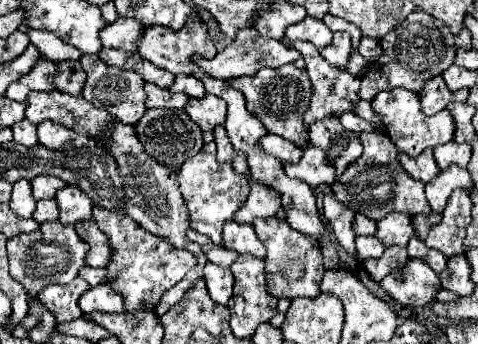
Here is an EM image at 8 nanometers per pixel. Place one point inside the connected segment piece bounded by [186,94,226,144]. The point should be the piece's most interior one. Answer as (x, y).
(209, 111)

